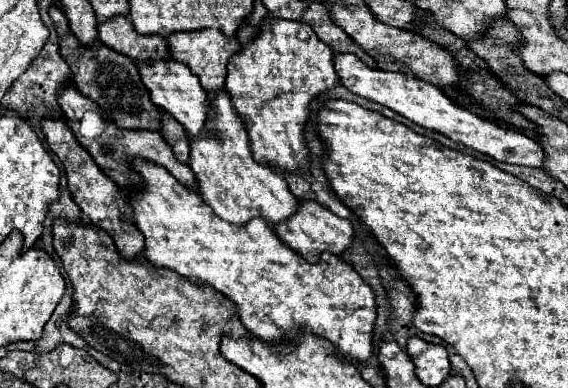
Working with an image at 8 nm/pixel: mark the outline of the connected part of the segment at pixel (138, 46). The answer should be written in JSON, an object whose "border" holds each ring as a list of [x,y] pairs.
{"border":[[[116,16],[116,20],[104,20],[98,24],[98,38],[112,50],[130,56],[134,62],[146,60],[168,60],[170,52],[166,40],[158,34],[142,36],[138,34],[126,16]]]}

